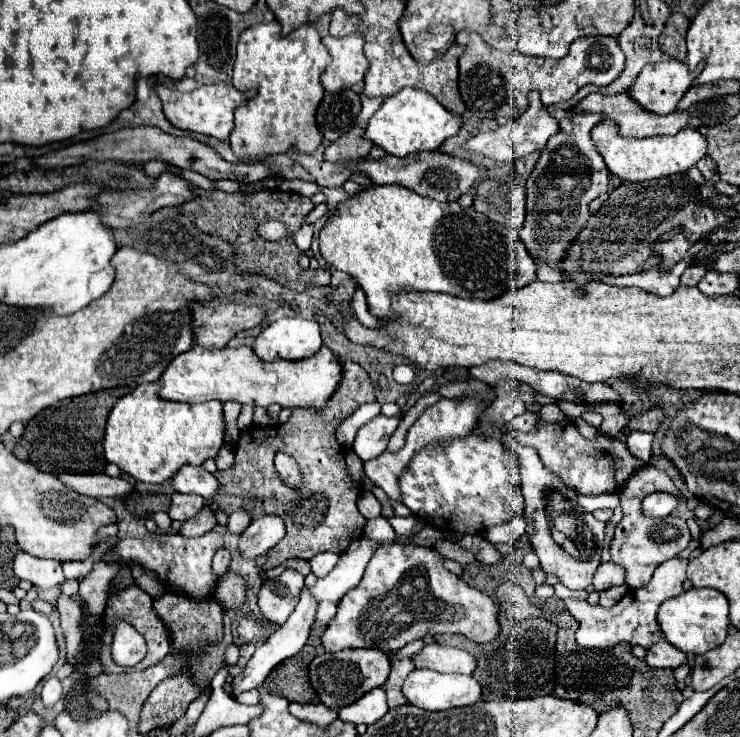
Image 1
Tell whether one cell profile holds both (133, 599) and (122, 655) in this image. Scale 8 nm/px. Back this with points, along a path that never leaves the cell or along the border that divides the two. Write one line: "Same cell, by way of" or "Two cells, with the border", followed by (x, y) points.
Two cells, with the border (112, 656), (111, 643), (115, 632), (115, 622), (116, 620), (126, 621), (144, 637), (144, 642), (146, 643), (146, 655), (141, 662)

